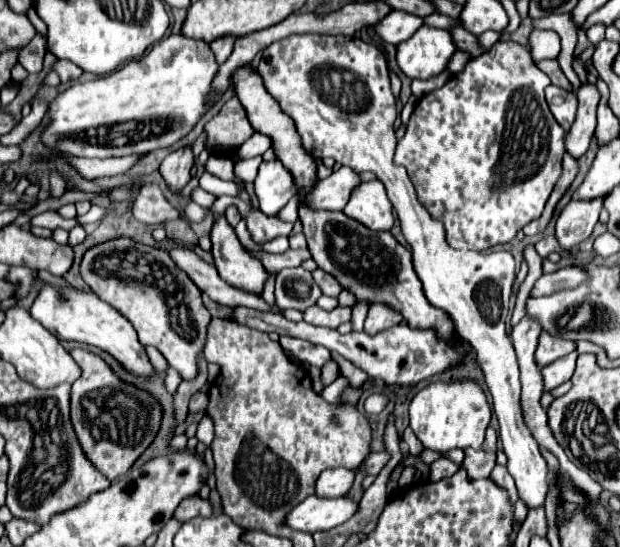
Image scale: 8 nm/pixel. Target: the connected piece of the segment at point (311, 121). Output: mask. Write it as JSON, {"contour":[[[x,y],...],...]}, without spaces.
{"contour":[[[301,33],[271,43],[263,51],[257,69],[265,81],[265,89],[277,99],[283,113],[295,121],[303,147],[313,157],[333,157],[337,163],[359,173],[373,173],[385,185],[389,201],[401,221],[403,235],[411,245],[413,267],[423,283],[427,301],[449,315],[455,333],[471,345],[485,373],[485,383],[493,395],[493,411],[501,425],[499,437],[509,459],[507,469],[517,483],[519,497],[527,507],[541,507],[549,491],[547,463],[543,461],[539,443],[523,421],[523,409],[519,409],[519,365],[505,329],[515,279],[515,259],[509,251],[479,253],[451,249],[445,241],[443,223],[435,221],[423,209],[409,175],[393,163],[397,147],[393,127],[397,107],[383,53],[375,45],[349,35]]]}

